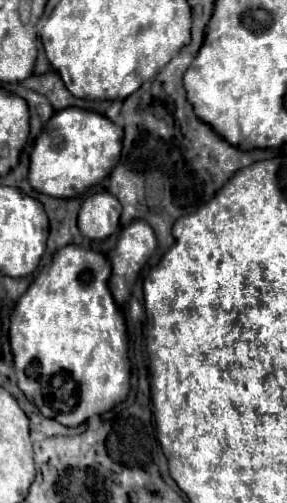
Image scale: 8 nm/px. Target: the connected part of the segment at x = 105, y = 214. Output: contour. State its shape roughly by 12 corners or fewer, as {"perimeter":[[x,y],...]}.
{"perimeter":[[89,196],[79,212],[79,230],[103,240],[117,230],[119,200]]}

